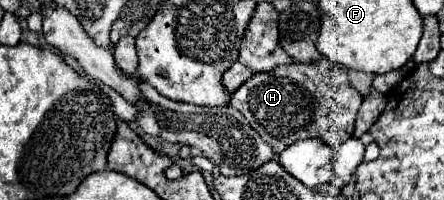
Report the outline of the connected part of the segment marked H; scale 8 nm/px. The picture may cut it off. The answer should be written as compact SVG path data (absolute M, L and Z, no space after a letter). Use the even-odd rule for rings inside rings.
M321 57L317 63L279 65L271 73L255 73L233 95L231 107L241 111L247 123L267 141L275 153L299 139L319 137L337 149L353 135L353 123L363 97L351 87L347 69Z

